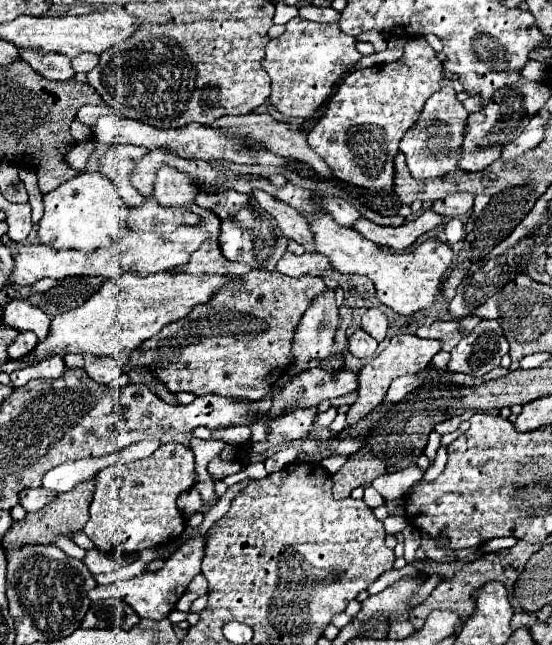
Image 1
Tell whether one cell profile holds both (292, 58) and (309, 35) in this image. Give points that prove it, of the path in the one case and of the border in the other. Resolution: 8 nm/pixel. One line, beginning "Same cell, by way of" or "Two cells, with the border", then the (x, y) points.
Same cell, by way of (305, 48)

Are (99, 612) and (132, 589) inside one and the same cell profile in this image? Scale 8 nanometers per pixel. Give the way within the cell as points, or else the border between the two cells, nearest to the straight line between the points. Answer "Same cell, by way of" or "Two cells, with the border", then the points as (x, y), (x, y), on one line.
Two cells, with the border (91, 602), (111, 598), (119, 599), (125, 601), (128, 605), (130, 605), (130, 607), (134, 609), (134, 611), (138, 614), (138, 617), (141, 618)

